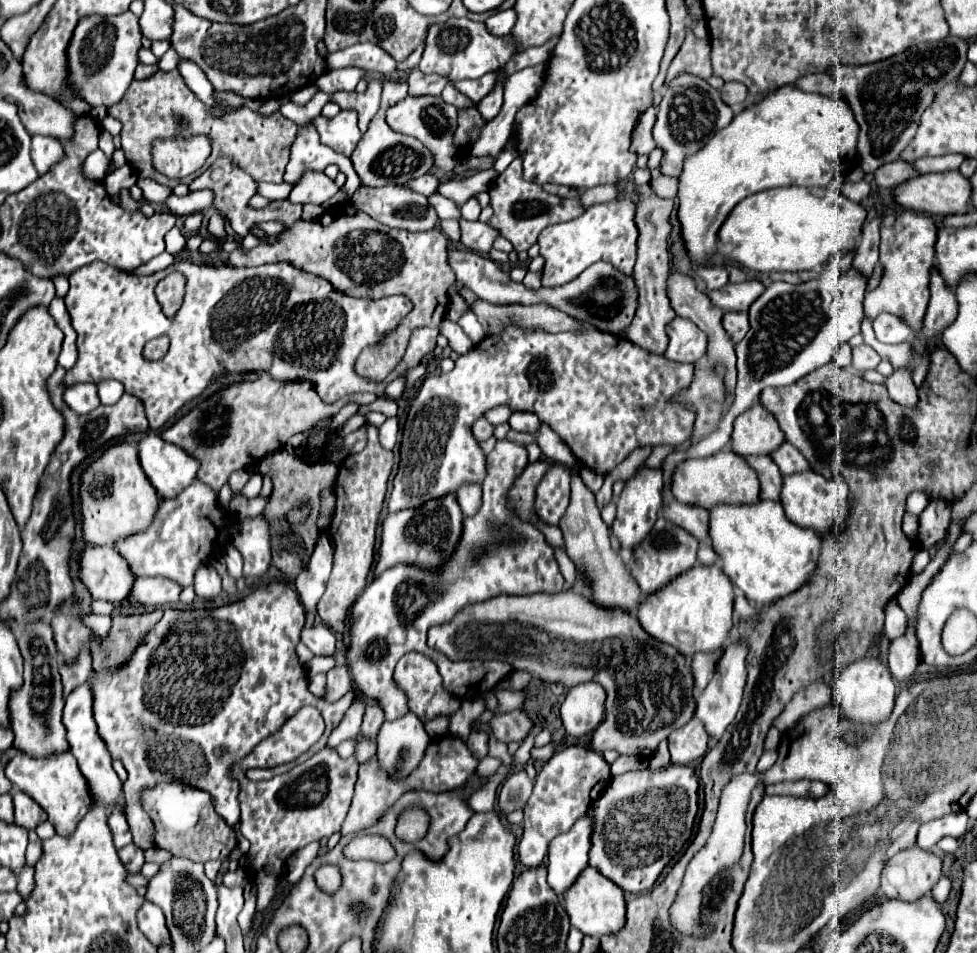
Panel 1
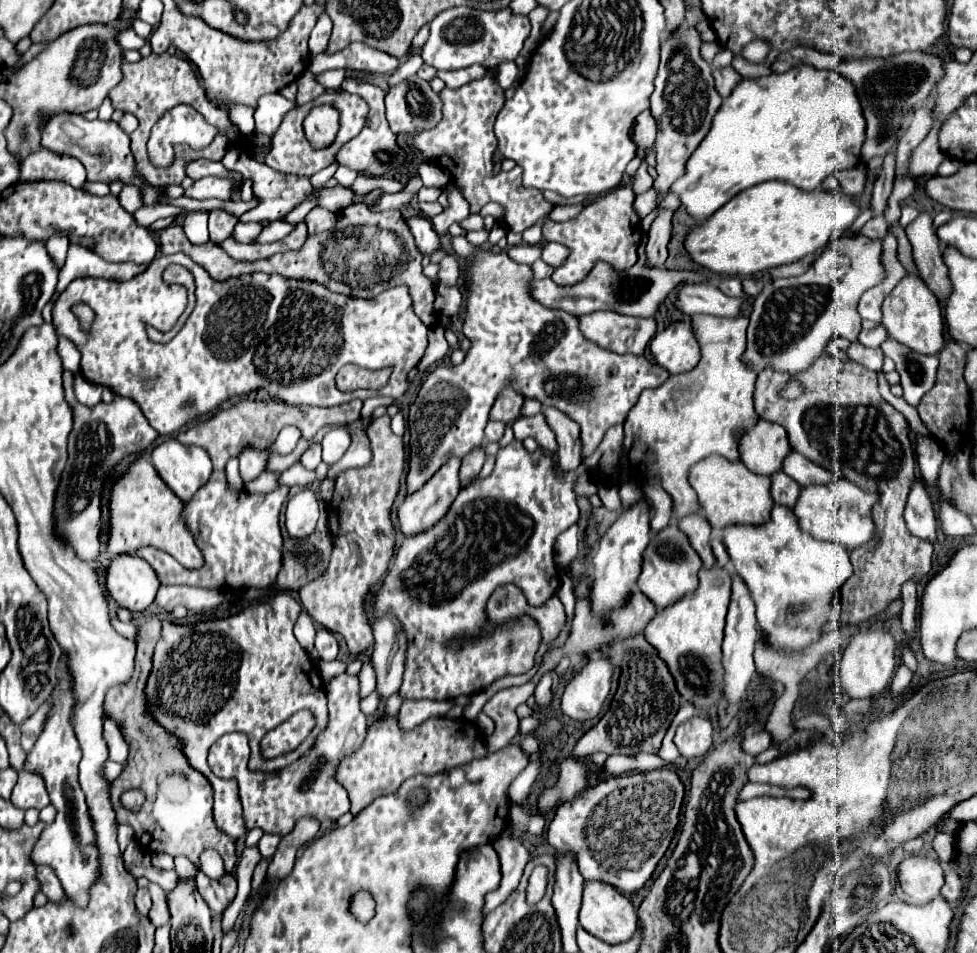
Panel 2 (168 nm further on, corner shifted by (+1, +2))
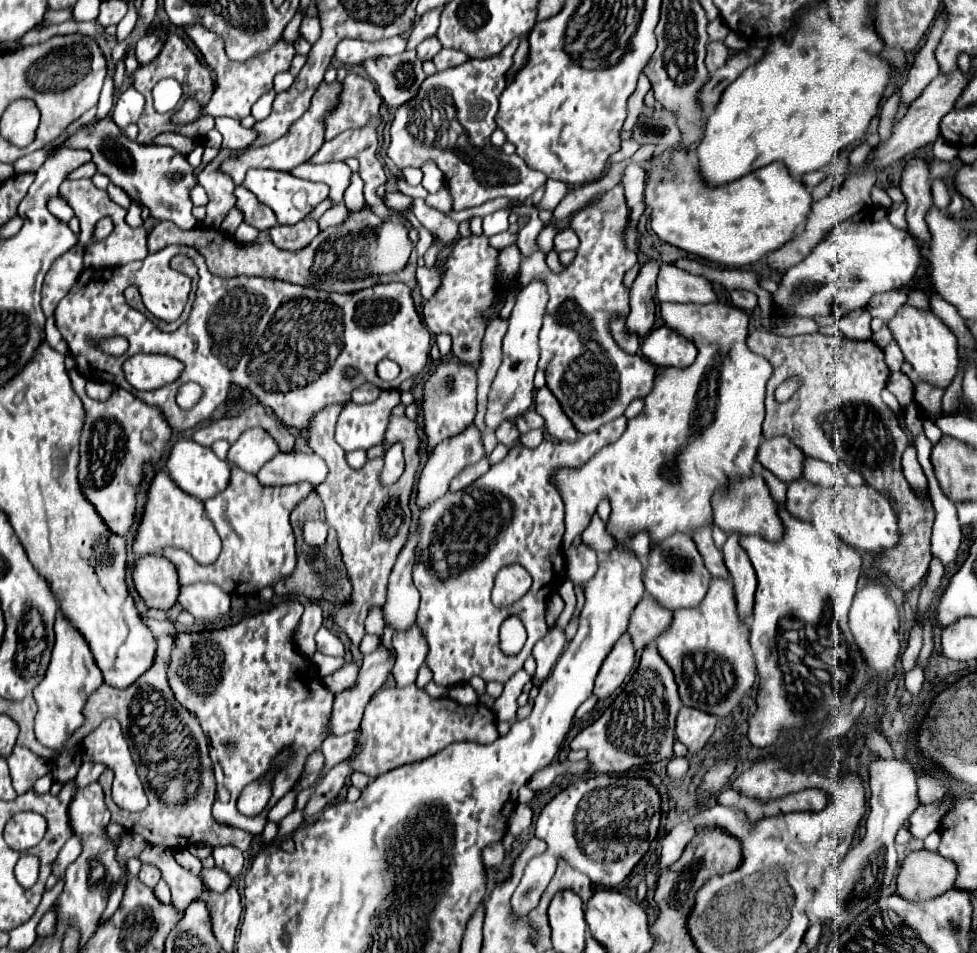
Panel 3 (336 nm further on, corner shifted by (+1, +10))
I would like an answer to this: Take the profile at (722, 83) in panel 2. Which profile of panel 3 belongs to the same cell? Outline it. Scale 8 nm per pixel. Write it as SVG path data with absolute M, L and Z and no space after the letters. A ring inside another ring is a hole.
M709 42L707 44L707 60L705 60L705 64L707 64L709 72L723 66L727 62L727 58L729 58L729 50L727 50L727 46L723 42Z

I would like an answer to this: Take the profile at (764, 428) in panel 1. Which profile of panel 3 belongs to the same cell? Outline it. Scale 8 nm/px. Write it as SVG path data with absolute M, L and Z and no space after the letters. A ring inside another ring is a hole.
M785 436L763 440L757 452L757 462L785 484L803 476L803 460L805 454Z

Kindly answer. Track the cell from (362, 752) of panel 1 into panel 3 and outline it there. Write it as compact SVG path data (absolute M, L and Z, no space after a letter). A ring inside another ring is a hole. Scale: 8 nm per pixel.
M413 624L407 632L399 632L393 636L393 648L397 650L397 662L393 666L393 678L399 688L415 682L417 670L427 658L427 640L423 640L423 632Z

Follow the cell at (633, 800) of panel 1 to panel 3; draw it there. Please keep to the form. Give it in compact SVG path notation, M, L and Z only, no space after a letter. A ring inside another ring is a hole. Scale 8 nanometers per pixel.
M583 776L571 782L541 810L535 822L535 836L547 842L547 852L533 858L526 866L521 884L511 896L513 914L517 918L527 918L539 904L559 860L565 860L571 868L585 874L595 886L617 888L657 836L661 820L659 804L657 788L643 778Z

